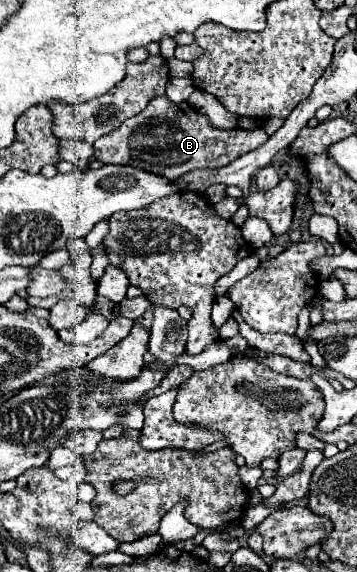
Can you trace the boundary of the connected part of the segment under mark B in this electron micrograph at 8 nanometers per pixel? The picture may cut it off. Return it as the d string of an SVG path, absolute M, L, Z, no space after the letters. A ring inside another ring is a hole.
M157 96L153 102L135 118L123 122L123 126L103 138L95 146L95 158L103 164L125 164L135 166L151 174L159 174L167 180L177 180L179 176L195 168L219 168L237 160L239 156L259 148L267 142L267 132L263 128L255 130L223 130L209 124L203 114L193 110L187 102L175 104L167 96Z

